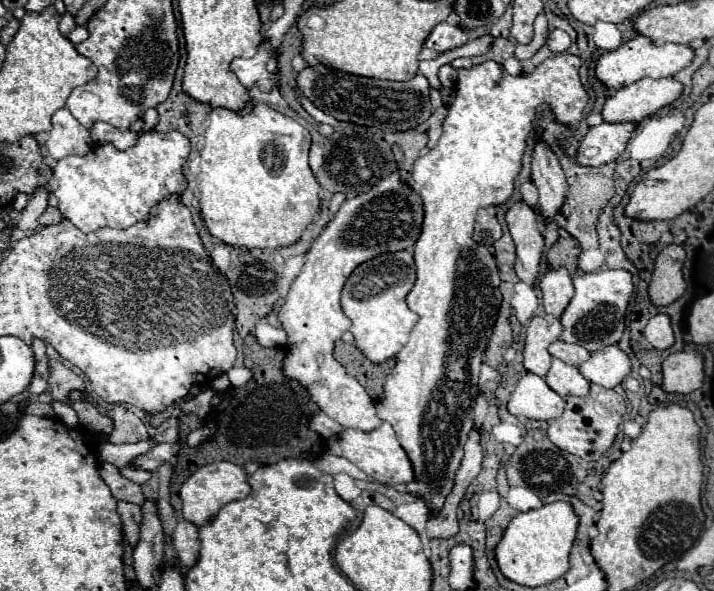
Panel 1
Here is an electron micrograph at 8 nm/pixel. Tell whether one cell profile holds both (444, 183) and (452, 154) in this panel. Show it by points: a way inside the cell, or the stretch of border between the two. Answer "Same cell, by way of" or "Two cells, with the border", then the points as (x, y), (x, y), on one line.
Same cell, by way of (453, 169)

